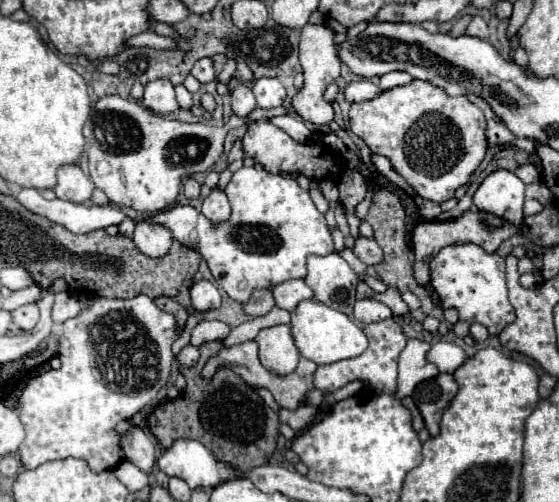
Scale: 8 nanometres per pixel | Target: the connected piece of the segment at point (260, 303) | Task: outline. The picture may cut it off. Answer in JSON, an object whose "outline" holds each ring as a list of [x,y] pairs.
{"outline":[[[254,289],[252,297],[244,303],[244,311],[252,317],[266,315],[274,307],[274,295],[272,289]]]}

